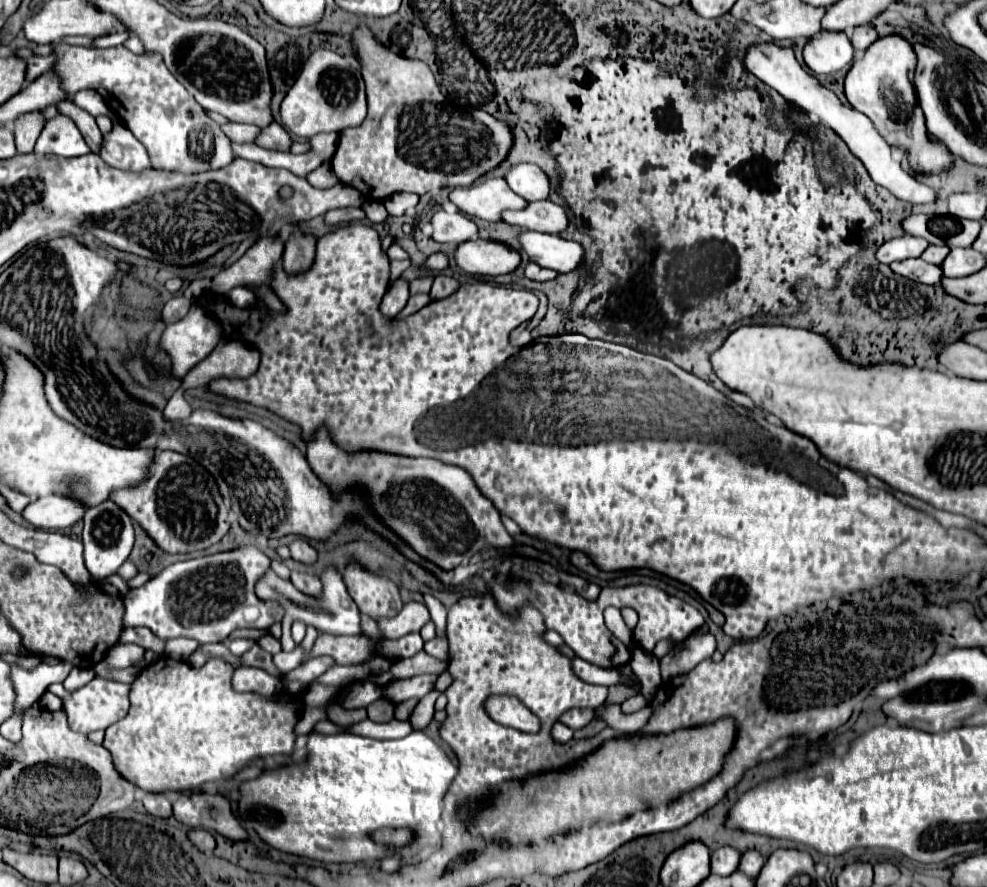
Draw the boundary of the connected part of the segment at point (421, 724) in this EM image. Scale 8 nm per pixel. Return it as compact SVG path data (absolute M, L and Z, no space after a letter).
M431 691L429 695L425 695L425 697L417 703L415 711L413 711L409 717L409 721L413 723L415 730L423 730L431 723L433 713L435 713L433 705L435 705L435 699L437 699L439 695L441 695L441 691Z

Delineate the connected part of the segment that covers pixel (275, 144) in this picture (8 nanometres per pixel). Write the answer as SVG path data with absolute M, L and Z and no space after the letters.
M271 123L271 125L267 125L267 127L261 129L261 133L255 137L255 143L259 147L265 147L265 149L287 151L291 147L291 137L287 135L287 131L281 125Z

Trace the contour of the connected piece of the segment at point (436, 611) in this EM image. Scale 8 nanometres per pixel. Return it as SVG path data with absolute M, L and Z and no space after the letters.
M424 593L423 598L429 610L431 619L436 625L436 635L443 635L446 631L447 610L443 604L431 593Z

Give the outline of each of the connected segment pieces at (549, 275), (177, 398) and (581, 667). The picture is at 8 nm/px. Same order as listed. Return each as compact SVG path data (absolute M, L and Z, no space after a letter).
M527 263L525 265L525 277L533 279L533 281L549 281L549 279L555 279L557 273L543 269L543 267L537 267L535 263Z
M181 389L171 395L171 399L169 399L169 403L167 403L167 407L165 407L163 413L165 413L165 419L171 419L171 421L173 421L173 419L185 419L185 417L189 417L191 407L189 407L189 403L183 399Z
M573 657L571 659L571 667L575 671L575 675L579 679L583 679L585 683L595 683L595 685L615 685L615 683L623 683L621 675L617 669L601 669L597 665L587 663L581 657Z

